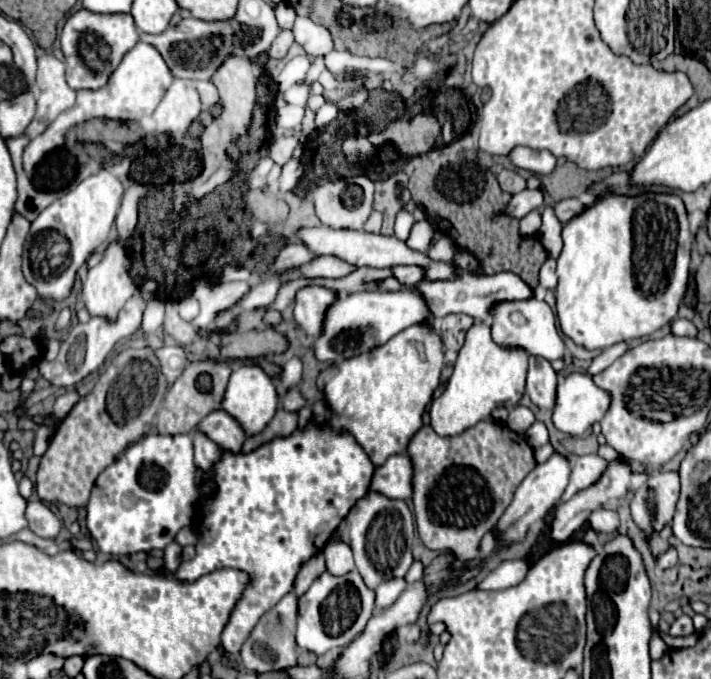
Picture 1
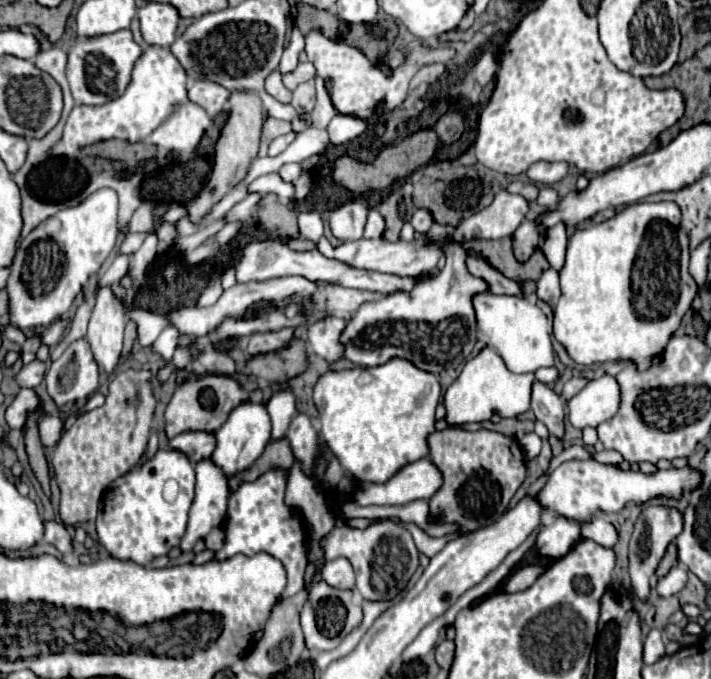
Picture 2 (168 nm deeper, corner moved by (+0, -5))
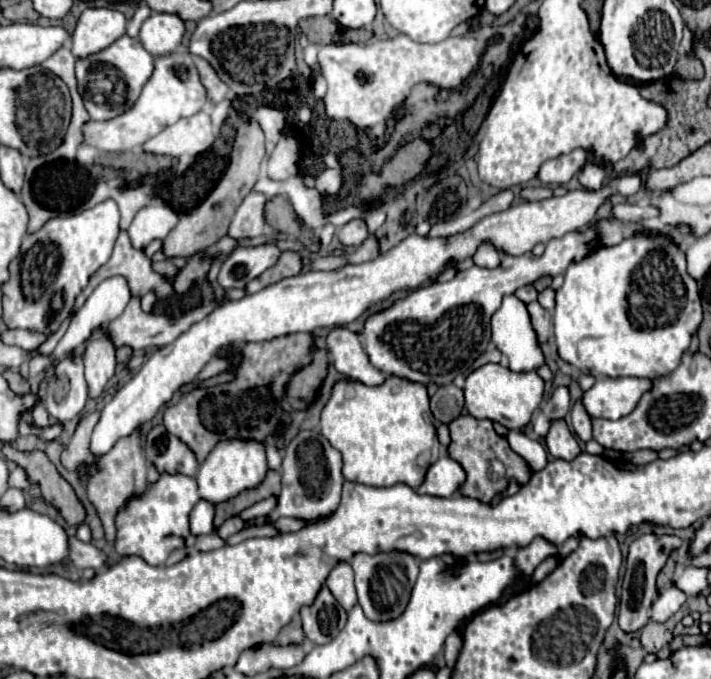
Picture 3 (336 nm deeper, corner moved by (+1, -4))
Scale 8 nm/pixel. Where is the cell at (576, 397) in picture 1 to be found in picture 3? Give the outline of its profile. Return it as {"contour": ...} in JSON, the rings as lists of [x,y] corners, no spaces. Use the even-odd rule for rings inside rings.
{"contour":[[[599,377],[595,385],[583,393],[583,405],[591,417],[621,419],[637,407],[643,393],[647,393],[651,387],[651,379]]]}

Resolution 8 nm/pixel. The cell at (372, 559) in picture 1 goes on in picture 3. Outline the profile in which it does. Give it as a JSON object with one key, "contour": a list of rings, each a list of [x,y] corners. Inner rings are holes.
{"contour":[[[393,551],[393,553],[379,553],[371,557],[371,555],[359,553],[353,557],[351,567],[355,571],[357,599],[367,619],[375,623],[391,621],[391,619],[397,619],[405,611],[411,597],[411,589],[419,573],[419,563],[413,555]]]}

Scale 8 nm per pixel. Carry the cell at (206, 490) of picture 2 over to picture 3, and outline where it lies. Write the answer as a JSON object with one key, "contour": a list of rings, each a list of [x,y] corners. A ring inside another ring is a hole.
{"contour":[[[199,501],[195,505],[195,511],[191,511],[191,533],[205,535],[211,531],[213,531],[213,507],[211,503]]]}

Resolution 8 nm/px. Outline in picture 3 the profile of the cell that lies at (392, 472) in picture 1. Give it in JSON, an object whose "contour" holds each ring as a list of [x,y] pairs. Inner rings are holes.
{"contour":[[[443,453],[427,471],[423,485],[417,489],[419,493],[435,495],[435,497],[451,497],[459,491],[465,481],[463,467],[453,461],[447,453]]]}

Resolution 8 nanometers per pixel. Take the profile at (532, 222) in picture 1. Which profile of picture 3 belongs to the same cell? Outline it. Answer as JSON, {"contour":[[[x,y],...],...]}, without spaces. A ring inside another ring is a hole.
{"contour":[[[597,219],[591,227],[587,227],[585,231],[573,231],[567,233],[561,239],[551,239],[545,247],[545,253],[541,257],[535,257],[533,253],[523,253],[519,257],[501,257],[499,267],[495,269],[485,269],[485,267],[477,267],[473,265],[471,269],[459,271],[455,275],[455,279],[449,282],[430,283],[415,291],[411,291],[405,299],[399,299],[393,303],[393,307],[389,307],[387,311],[375,313],[367,319],[365,323],[365,331],[361,333],[361,339],[365,343],[365,349],[369,353],[369,359],[375,367],[379,367],[379,371],[383,371],[387,377],[397,375],[401,379],[407,381],[417,381],[417,383],[435,383],[435,385],[447,385],[451,383],[457,375],[467,373],[475,359],[487,351],[489,343],[491,343],[491,317],[493,313],[501,307],[501,299],[503,295],[515,293],[519,287],[523,285],[533,285],[537,279],[541,277],[555,277],[565,273],[565,269],[573,263],[573,261],[581,261],[583,257],[587,257],[593,249],[597,247],[609,247],[609,245],[617,245],[627,237],[633,235],[655,235],[655,237],[667,237],[673,243],[681,245],[681,241],[685,237],[691,235],[691,227],[689,225],[665,225],[663,229],[651,229],[639,223],[621,223],[617,219]]]}

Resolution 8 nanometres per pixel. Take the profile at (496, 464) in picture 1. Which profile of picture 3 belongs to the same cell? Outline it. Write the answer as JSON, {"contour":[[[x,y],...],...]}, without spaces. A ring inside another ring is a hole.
{"contour":[[[461,415],[459,419],[455,419],[449,425],[449,431],[451,431],[449,455],[467,473],[467,481],[461,487],[461,493],[463,495],[473,497],[473,499],[479,499],[483,503],[489,503],[495,495],[501,493],[501,487],[503,487],[503,491],[507,489],[509,481],[517,481],[519,485],[523,485],[523,483],[527,483],[531,479],[531,467],[529,467],[529,463],[509,447],[507,439],[503,439],[503,437],[499,437],[495,433],[491,421],[487,421],[487,419],[481,421],[481,419],[475,419],[471,415]],[[493,461],[501,461],[505,465],[505,477],[503,479],[491,479],[489,467],[491,467]]]}

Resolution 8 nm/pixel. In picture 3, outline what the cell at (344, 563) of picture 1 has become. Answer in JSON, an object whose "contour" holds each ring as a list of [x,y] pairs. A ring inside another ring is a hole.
{"contour":[[[339,563],[339,567],[335,567],[331,571],[331,575],[327,577],[329,591],[335,595],[335,599],[339,601],[339,605],[345,611],[351,611],[351,607],[357,603],[357,595],[355,595],[355,585],[353,585],[353,571],[349,563]]]}

